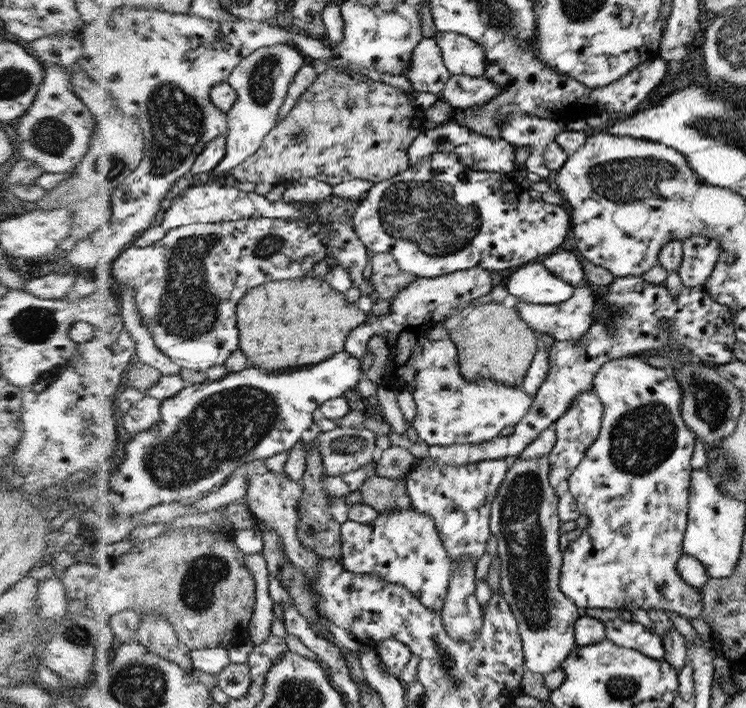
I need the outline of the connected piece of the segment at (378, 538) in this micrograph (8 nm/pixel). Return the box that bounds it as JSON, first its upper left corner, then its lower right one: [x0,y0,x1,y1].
[342,508,454,612]

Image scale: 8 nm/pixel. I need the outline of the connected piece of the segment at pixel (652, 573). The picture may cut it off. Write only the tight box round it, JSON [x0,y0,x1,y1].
[561,356,703,621]

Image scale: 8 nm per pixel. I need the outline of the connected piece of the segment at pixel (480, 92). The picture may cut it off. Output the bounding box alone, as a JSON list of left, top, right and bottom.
[440,75,497,110]

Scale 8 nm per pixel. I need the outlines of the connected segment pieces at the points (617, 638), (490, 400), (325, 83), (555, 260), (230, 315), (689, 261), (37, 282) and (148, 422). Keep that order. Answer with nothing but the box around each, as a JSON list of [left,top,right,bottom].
[[604,617,665,660],[345,267,533,446],[229,66,422,185],[540,250,586,287],[107,218,329,371],[677,234,721,286],[25,273,76,299],[120,394,163,435]]

